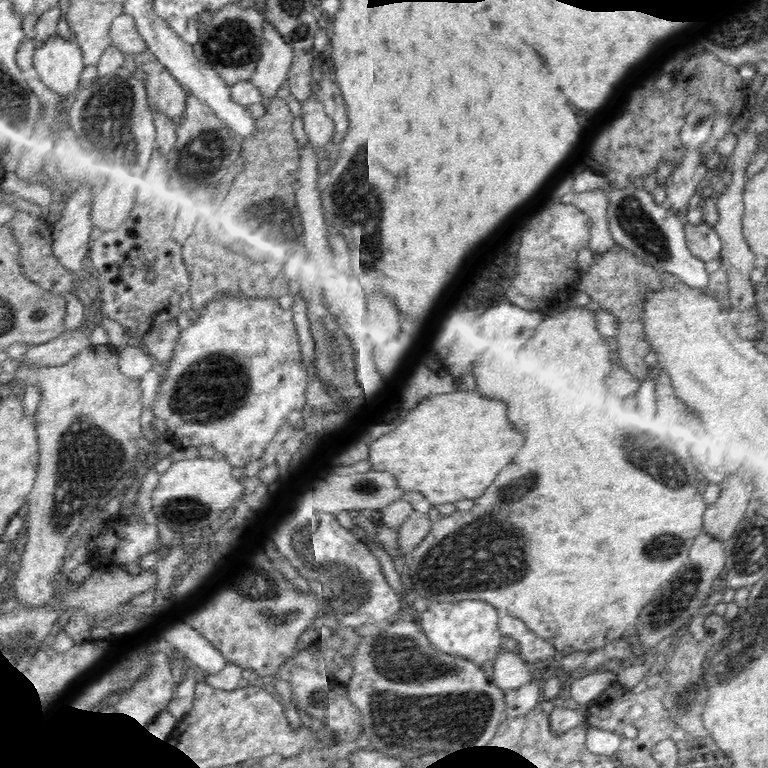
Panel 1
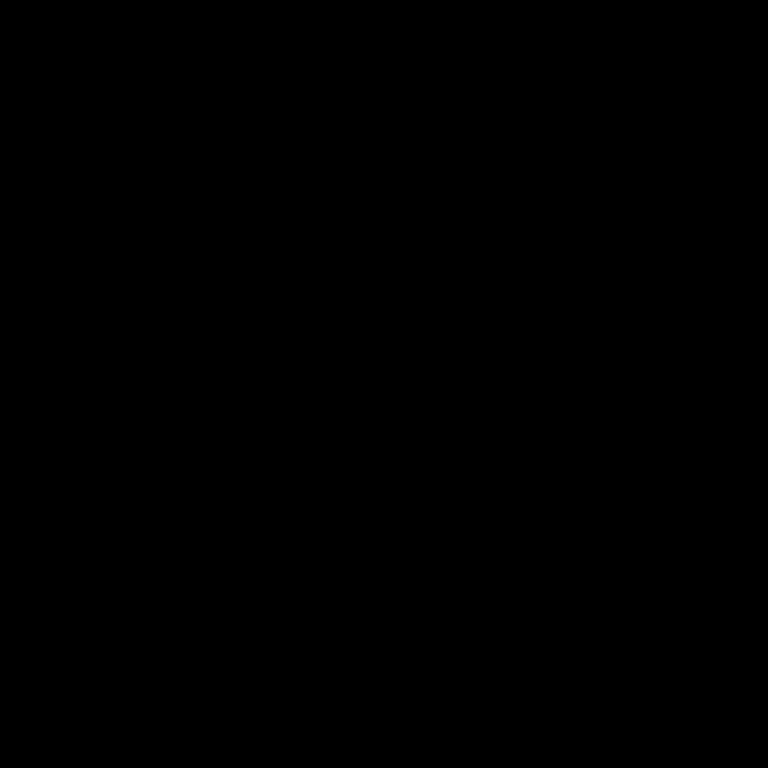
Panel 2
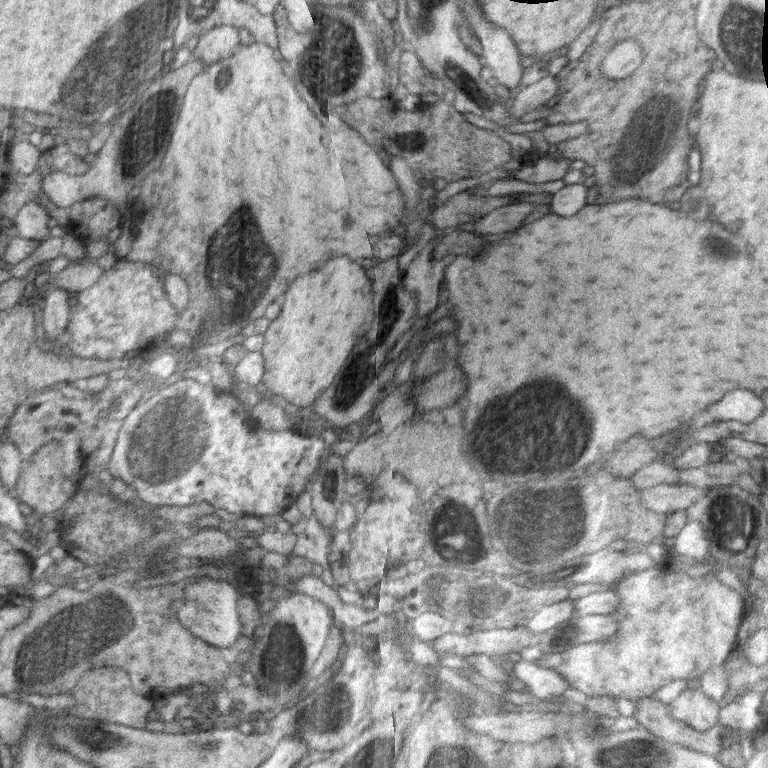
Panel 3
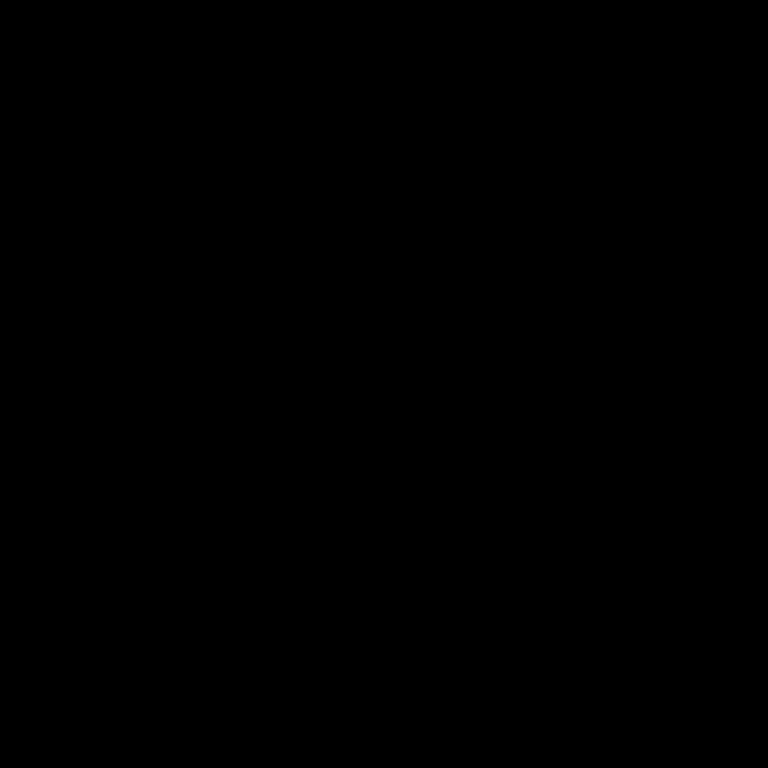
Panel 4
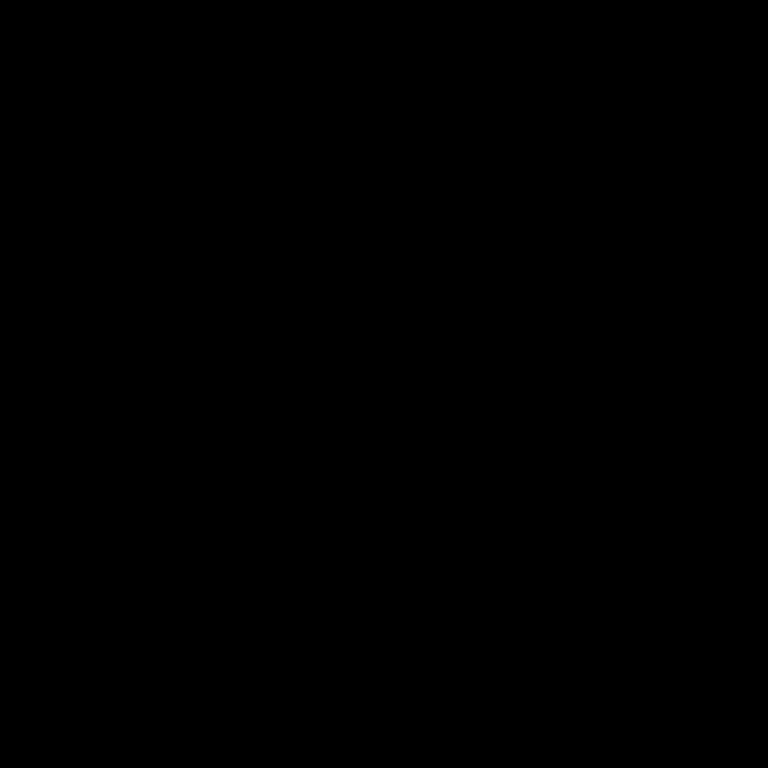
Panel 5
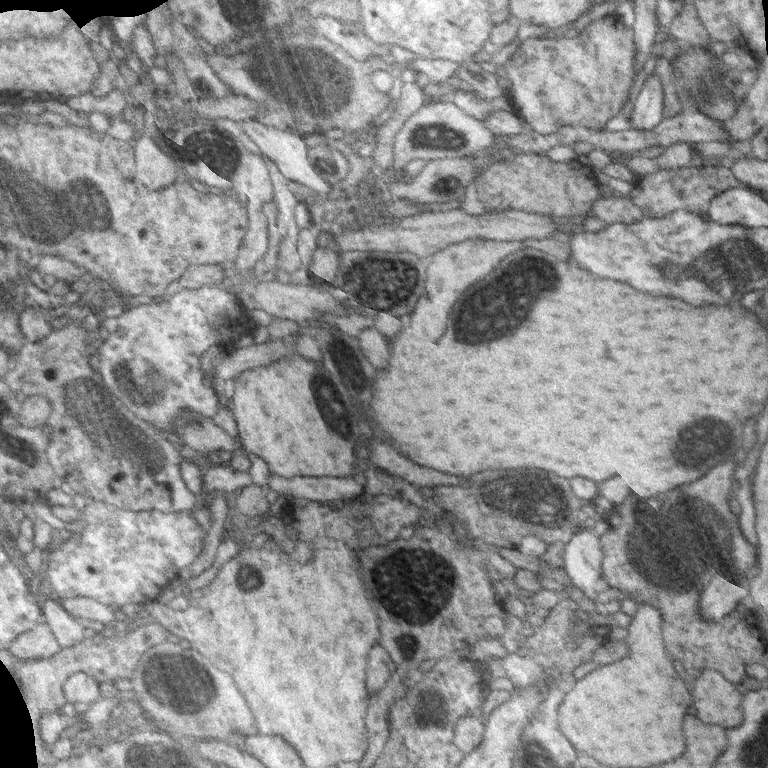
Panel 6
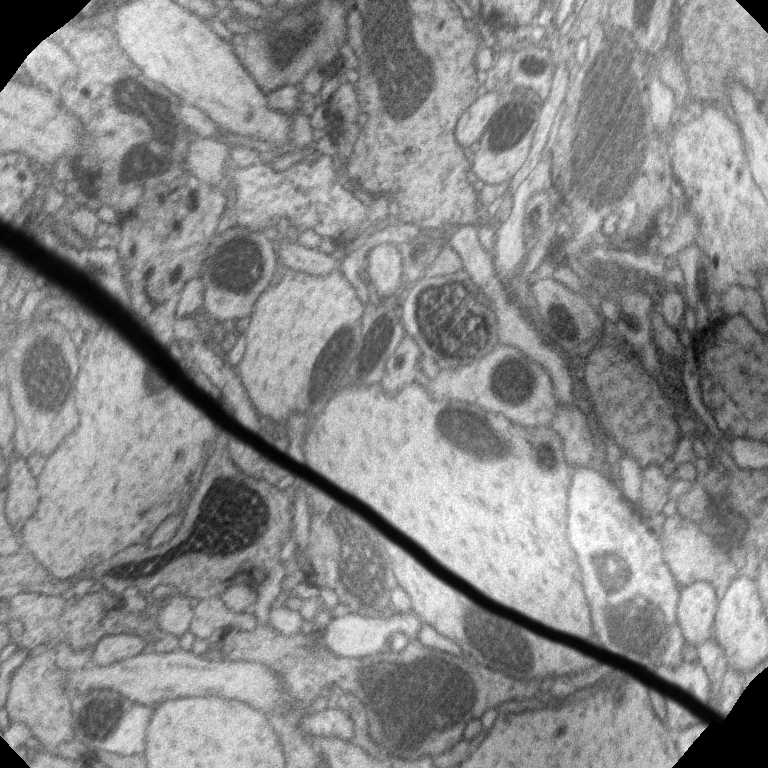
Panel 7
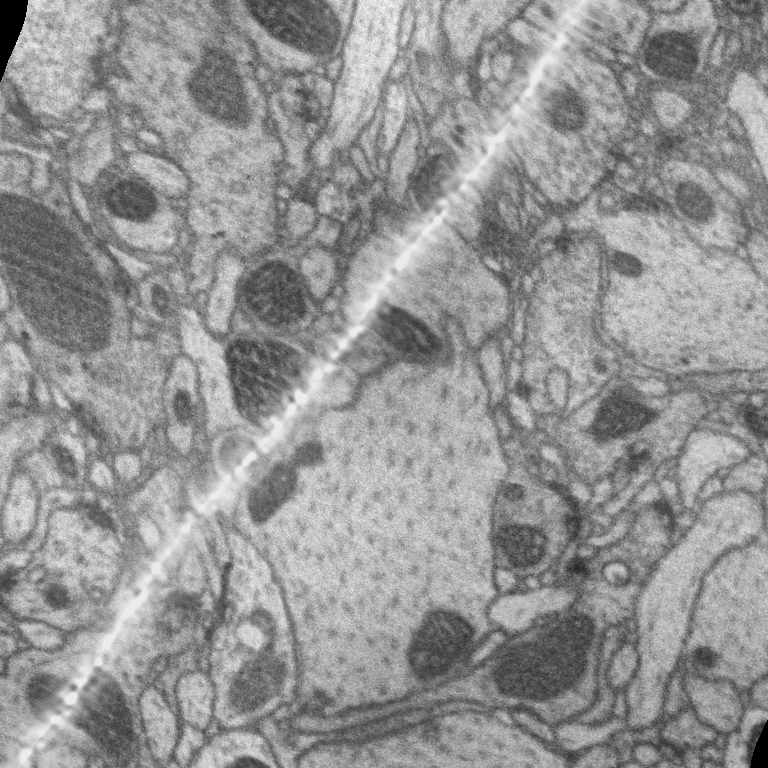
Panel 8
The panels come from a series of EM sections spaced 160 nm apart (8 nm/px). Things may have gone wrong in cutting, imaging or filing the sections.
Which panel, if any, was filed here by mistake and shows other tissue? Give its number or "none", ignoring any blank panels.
none

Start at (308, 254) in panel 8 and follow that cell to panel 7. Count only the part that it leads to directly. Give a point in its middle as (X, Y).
(385, 270)

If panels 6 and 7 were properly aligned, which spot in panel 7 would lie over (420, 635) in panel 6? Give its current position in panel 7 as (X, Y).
(191, 553)

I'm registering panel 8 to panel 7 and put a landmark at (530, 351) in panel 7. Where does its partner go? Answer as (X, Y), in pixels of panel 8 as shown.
(217, 441)

